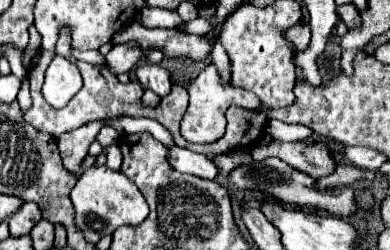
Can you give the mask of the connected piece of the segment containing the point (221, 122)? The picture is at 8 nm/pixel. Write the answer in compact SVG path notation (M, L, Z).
M208 64L200 76L196 80L190 82L188 86L188 94L190 94L190 106L188 106L188 112L184 114L182 118L182 136L190 142L200 142L200 144L208 144L208 142L214 142L218 140L222 134L224 134L224 128L226 128L226 118L224 118L224 112L230 108L230 106L244 106L248 110L260 110L260 102L256 100L254 94L246 92L246 90L240 90L240 88L232 88L232 84L228 86L222 86L220 84L220 78L218 78L218 70Z

